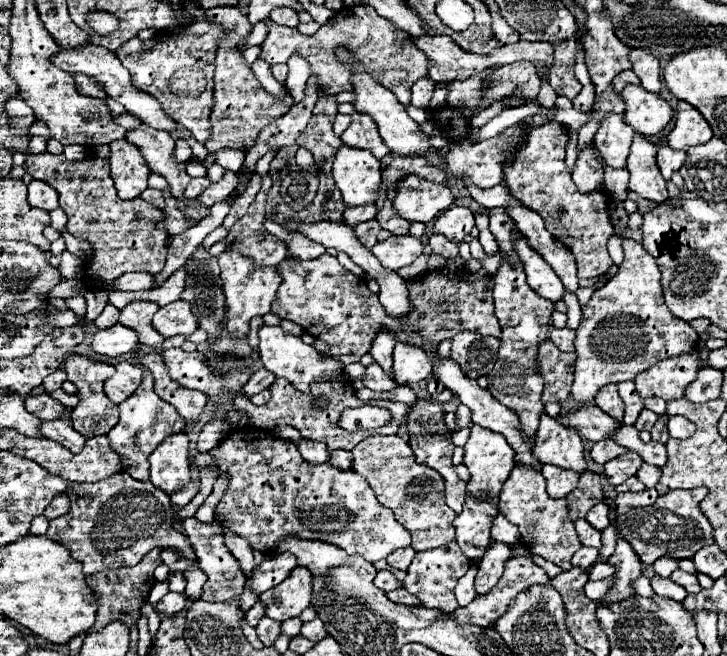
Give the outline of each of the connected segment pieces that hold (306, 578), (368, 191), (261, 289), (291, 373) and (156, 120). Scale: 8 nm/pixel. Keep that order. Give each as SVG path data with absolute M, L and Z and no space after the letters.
M303 566L293 568L281 584L263 592L259 600L263 600L271 620L285 622L299 616L311 604L311 572Z
M343 146L335 156L333 178L347 206L375 204L381 186L381 164L371 152Z
M225 250L219 256L219 268L225 300L229 306L223 326L229 328L229 332L235 334L235 338L243 338L249 332L249 320L253 316L263 316L271 312L271 302L275 300L275 292L281 286L283 278L275 266L257 266L249 256L243 256L235 250Z
M263 324L259 328L259 358L263 362L263 366L273 372L277 378L287 378L297 390L301 392L309 392L309 386L313 384L313 380L317 378L333 378L333 376L339 376L343 372L343 366L333 360L333 358L321 358L319 352L305 344L301 338L297 336L291 336L291 334L285 334L281 330L281 326L267 326Z
M87 44L87 46L83 46L83 48L77 48L75 52L63 52L63 50L61 50L59 54L55 54L55 56L51 58L51 62L53 62L57 68L69 72L69 74L77 74L77 72L87 74L93 82L97 82L97 84L105 90L105 94L107 94L109 98L117 100L129 114L141 118L147 126L151 126L151 128L155 128L155 130L165 130L165 132L173 132L173 130L177 128L177 122L171 120L171 118L163 112L161 104L159 104L151 94L147 94L147 92L143 92L143 90L139 90L139 88L135 88L135 86L131 84L129 72L121 66L121 60L119 60L113 52L109 52L107 48L95 46L95 44Z

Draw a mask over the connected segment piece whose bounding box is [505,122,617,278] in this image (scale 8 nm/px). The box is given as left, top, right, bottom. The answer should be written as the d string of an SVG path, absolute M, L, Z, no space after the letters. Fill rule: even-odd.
M547 122L539 128L531 128L525 144L517 148L513 162L505 164L505 184L525 208L537 212L545 220L545 228L551 232L551 236L561 240L565 248L573 252L579 268L577 276L597 278L607 274L613 264L611 256L607 254L607 242L617 234L617 230L609 218L607 192L593 190L583 194L569 180L569 170L565 166L565 144L567 132L557 122ZM563 174L567 174L567 180L551 182L551 178L563 178Z

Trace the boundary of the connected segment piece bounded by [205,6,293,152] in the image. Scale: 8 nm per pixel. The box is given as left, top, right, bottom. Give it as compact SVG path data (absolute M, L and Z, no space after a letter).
M215 6L205 12L205 20L221 26L227 32L227 36L217 42L215 52L215 110L211 112L211 136L207 138L205 148L209 152L217 152L223 148L249 150L267 124L285 116L291 110L293 98L285 96L283 100L275 100L261 88L259 80L255 80L251 66L243 58L243 44L253 30L253 24L243 12L235 12L233 6Z

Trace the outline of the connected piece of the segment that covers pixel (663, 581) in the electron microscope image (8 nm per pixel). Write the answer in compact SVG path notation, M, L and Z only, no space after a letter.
M661 576L651 578L651 588L657 596L667 596L667 598L673 598L677 602L683 602L687 596L685 588L679 588L679 584L671 582L669 578L661 578Z

